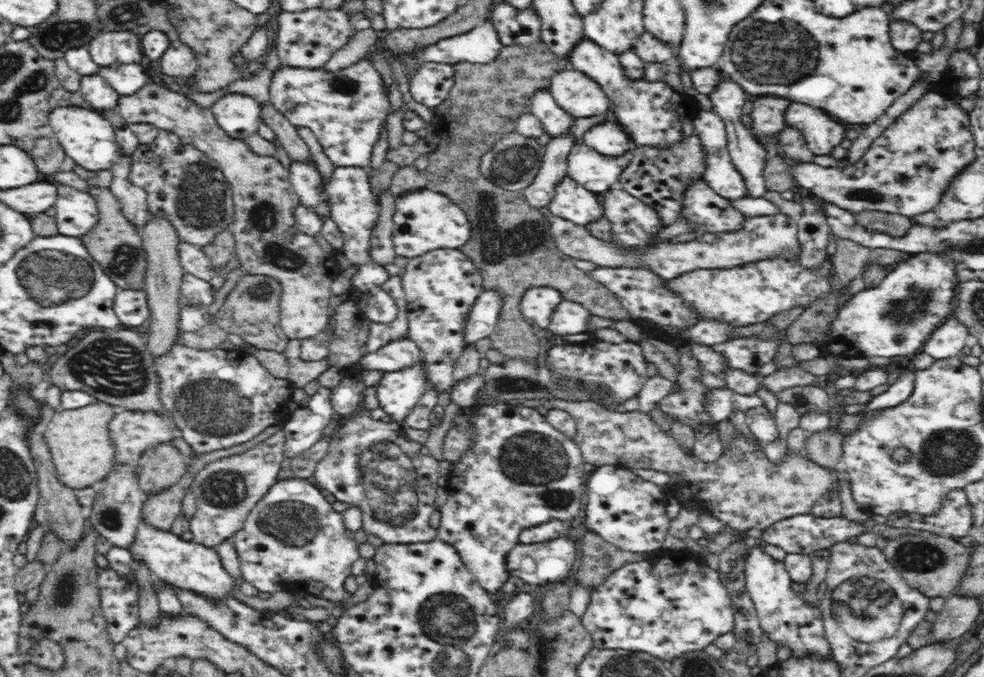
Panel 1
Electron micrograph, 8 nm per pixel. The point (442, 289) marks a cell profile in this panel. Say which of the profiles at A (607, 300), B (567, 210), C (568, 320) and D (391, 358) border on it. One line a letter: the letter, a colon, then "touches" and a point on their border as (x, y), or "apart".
A: touches (473, 264)
B: apart
C: apart
D: touches (417, 345)

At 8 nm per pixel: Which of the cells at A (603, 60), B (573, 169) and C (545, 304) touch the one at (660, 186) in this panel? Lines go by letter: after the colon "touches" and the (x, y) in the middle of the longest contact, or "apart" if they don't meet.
A: touches (668, 148)
B: touches (625, 168)
C: apart

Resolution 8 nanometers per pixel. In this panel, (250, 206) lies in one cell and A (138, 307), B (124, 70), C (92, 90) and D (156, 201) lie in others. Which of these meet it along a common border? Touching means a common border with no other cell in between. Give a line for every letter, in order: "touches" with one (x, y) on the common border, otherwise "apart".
A: apart
B: touches (135, 91)
C: touches (116, 103)
D: touches (217, 166)

